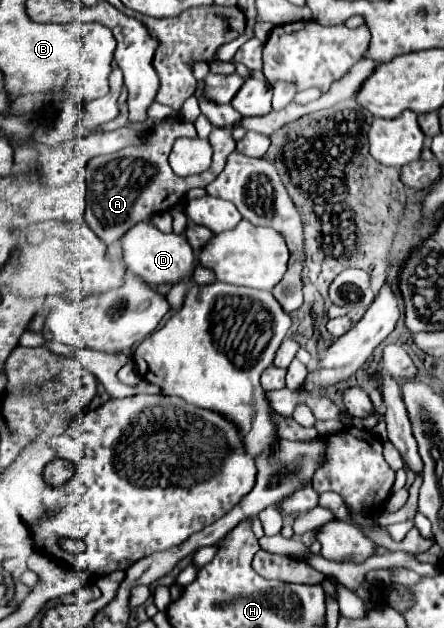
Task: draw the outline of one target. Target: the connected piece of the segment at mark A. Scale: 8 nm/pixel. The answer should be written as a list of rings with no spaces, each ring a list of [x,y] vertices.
[[[181,117],[167,119],[157,131],[149,133],[149,143],[145,147],[125,147],[125,151],[117,151],[113,155],[103,155],[91,159],[87,165],[87,209],[85,221],[105,243],[117,241],[123,229],[133,223],[147,219],[161,211],[171,211],[177,207],[189,189],[207,187],[225,167],[229,153],[235,149],[235,141],[231,139],[231,129],[213,129],[209,135],[209,143],[213,145],[213,163],[207,171],[191,177],[177,177],[169,167],[169,153],[173,141],[177,137],[195,137],[195,127],[183,123]]]

